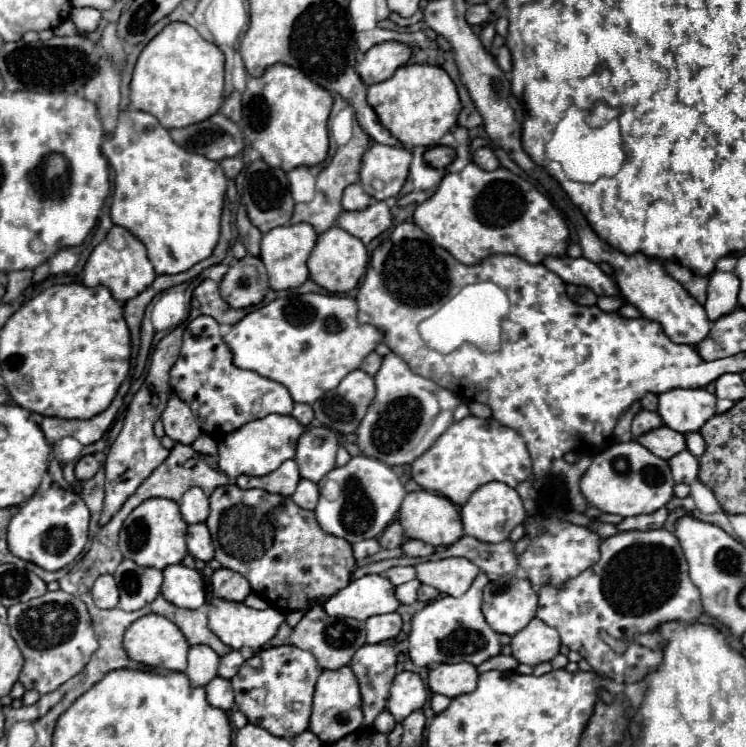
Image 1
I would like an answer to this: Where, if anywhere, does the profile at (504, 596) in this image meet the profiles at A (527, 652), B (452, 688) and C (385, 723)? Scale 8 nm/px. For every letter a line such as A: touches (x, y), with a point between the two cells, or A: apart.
A: touches (524, 627)
B: apart
C: apart

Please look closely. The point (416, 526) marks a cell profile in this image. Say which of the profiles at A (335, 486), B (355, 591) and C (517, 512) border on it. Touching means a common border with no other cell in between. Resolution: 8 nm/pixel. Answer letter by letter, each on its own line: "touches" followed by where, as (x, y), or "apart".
A: touches (400, 504)
B: apart
C: touches (462, 523)

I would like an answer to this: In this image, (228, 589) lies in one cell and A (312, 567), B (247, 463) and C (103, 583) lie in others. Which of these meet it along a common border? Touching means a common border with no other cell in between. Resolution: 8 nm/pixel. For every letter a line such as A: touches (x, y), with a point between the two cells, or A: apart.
A: touches (240, 574)
B: apart
C: apart

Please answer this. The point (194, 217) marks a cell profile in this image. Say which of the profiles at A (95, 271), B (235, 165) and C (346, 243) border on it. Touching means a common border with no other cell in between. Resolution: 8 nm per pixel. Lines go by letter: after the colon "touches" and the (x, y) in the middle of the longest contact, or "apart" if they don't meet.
A: touches (140, 242)
B: touches (223, 170)
C: apart

